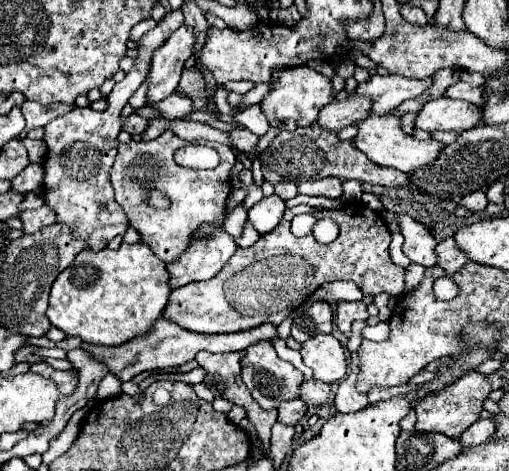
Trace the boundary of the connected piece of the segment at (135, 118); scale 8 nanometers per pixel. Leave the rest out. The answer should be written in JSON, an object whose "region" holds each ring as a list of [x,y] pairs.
{"region":[[[129,115],[129,117],[121,117],[121,121],[123,121],[123,131],[127,131],[127,133],[135,133],[135,135],[139,135],[145,127],[147,127],[147,119],[143,119],[143,117],[139,117],[139,115]]]}

